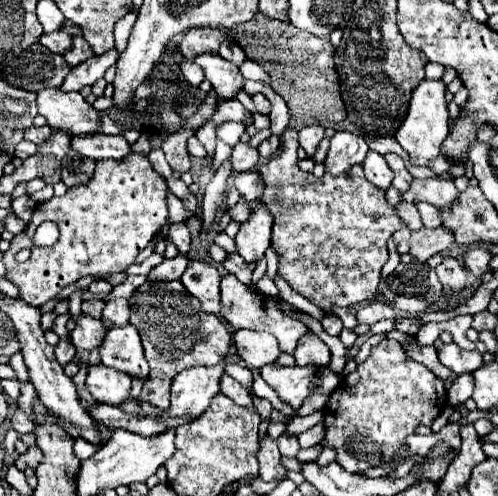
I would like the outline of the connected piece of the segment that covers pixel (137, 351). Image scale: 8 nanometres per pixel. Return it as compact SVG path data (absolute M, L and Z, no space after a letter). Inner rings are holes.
M132 324L108 330L100 346L100 356L102 356L104 366L138 376L140 380L146 380L150 372L148 362L142 352L138 330Z

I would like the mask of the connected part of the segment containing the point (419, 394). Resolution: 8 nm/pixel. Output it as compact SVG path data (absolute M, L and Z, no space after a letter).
M382 340L378 346L372 348L370 356L364 364L360 364L352 374L344 376L338 388L332 392L324 408L324 428L326 436L318 444L320 448L332 448L336 452L336 462L346 468L346 472L364 472L368 468L376 468L382 464L390 464L398 460L398 466L410 458L408 446L404 440L416 434L418 426L430 426L434 418L440 414L446 402L446 388L444 382L438 380L424 364L414 362L404 346L398 340Z

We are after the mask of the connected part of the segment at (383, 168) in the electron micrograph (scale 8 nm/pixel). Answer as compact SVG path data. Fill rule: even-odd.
M370 150L362 166L364 166L366 178L368 178L374 186L378 186L378 188L382 188L382 190L386 190L386 188L390 186L390 182L392 182L392 170L388 168L388 164L386 164L386 160L384 160L382 154Z

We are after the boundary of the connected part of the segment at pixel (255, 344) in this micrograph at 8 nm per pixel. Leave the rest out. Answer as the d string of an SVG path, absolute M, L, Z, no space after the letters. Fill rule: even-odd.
M236 330L234 344L240 358L246 362L248 368L262 368L266 364L274 364L280 356L278 342L268 332Z

